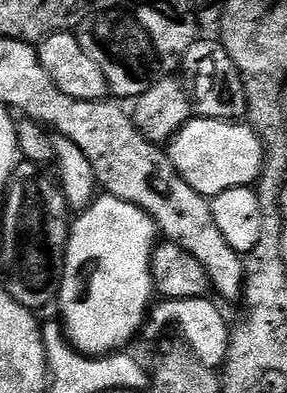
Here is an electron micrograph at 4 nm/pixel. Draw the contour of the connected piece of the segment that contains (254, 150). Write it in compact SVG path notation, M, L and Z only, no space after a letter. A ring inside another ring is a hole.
M193 116L187 121L176 137L173 137L166 146L168 157L174 163L178 175L194 187L206 198L214 198L222 191L230 191L234 187L252 187L256 180L260 178L260 173L264 169L264 148L256 132L247 123L237 123L236 121L219 121L209 117Z

